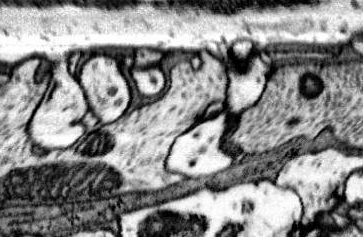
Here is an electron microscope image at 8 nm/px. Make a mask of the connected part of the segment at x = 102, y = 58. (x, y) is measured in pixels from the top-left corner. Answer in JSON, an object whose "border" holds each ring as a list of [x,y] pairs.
{"border":[[[96,53],[80,69],[78,81],[100,123],[120,119],[130,105],[130,87],[114,57]]]}

